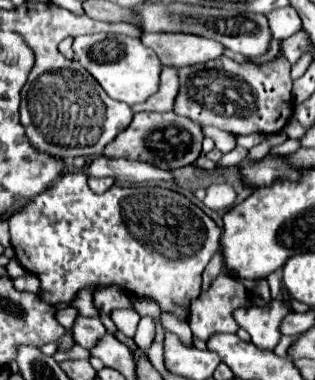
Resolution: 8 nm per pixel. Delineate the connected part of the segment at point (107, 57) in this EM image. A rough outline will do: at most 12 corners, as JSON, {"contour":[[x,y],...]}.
{"contour":[[89,34],[75,58],[129,106],[159,88],[163,64],[127,34]]}

